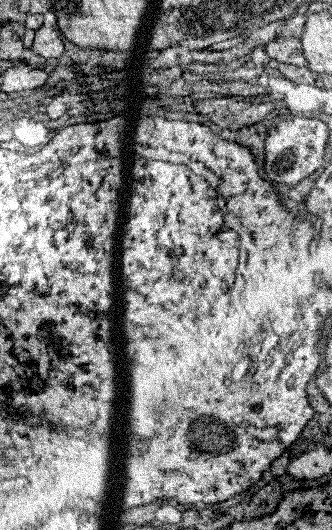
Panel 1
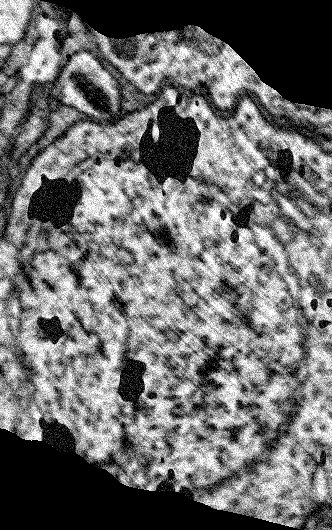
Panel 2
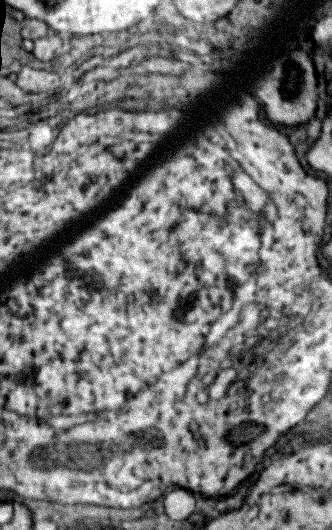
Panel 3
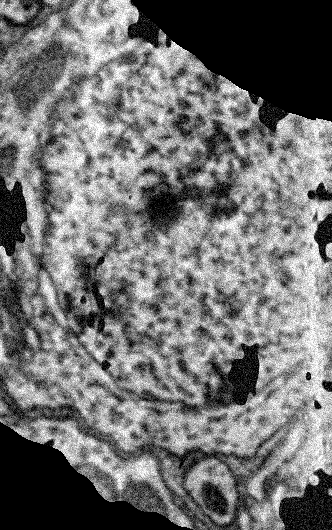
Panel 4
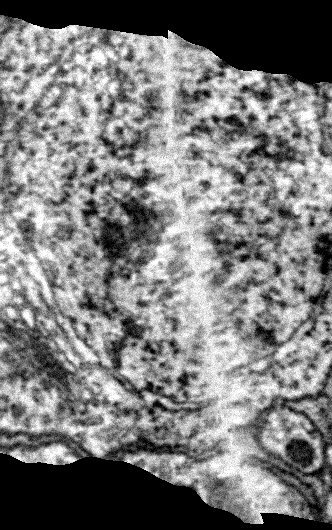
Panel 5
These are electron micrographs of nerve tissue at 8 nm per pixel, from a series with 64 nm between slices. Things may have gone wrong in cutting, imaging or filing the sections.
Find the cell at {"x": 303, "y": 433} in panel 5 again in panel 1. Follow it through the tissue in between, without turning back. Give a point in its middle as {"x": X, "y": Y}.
{"x": 298, "y": 146}

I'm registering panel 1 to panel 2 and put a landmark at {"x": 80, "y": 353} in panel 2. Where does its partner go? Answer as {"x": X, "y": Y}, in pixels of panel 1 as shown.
{"x": 73, "y": 220}

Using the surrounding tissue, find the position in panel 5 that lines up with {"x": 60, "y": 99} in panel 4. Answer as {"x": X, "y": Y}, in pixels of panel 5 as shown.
{"x": 9, "y": 154}

